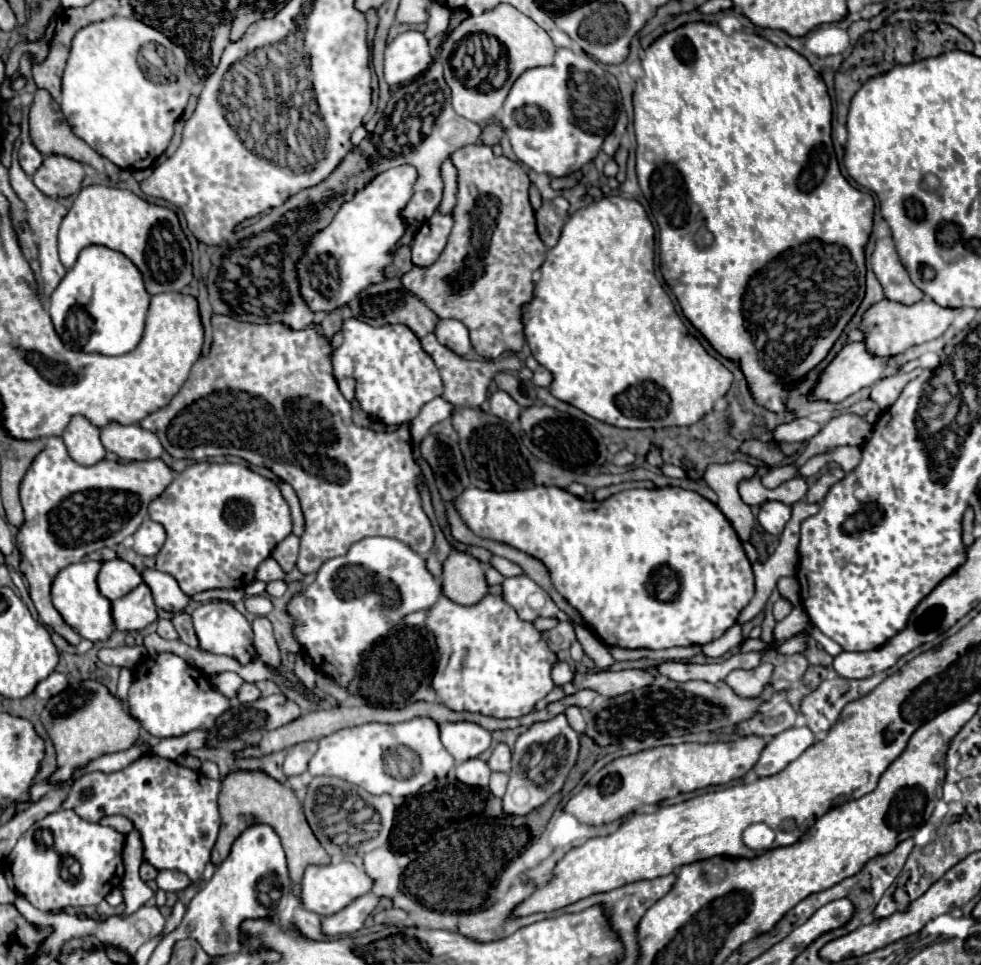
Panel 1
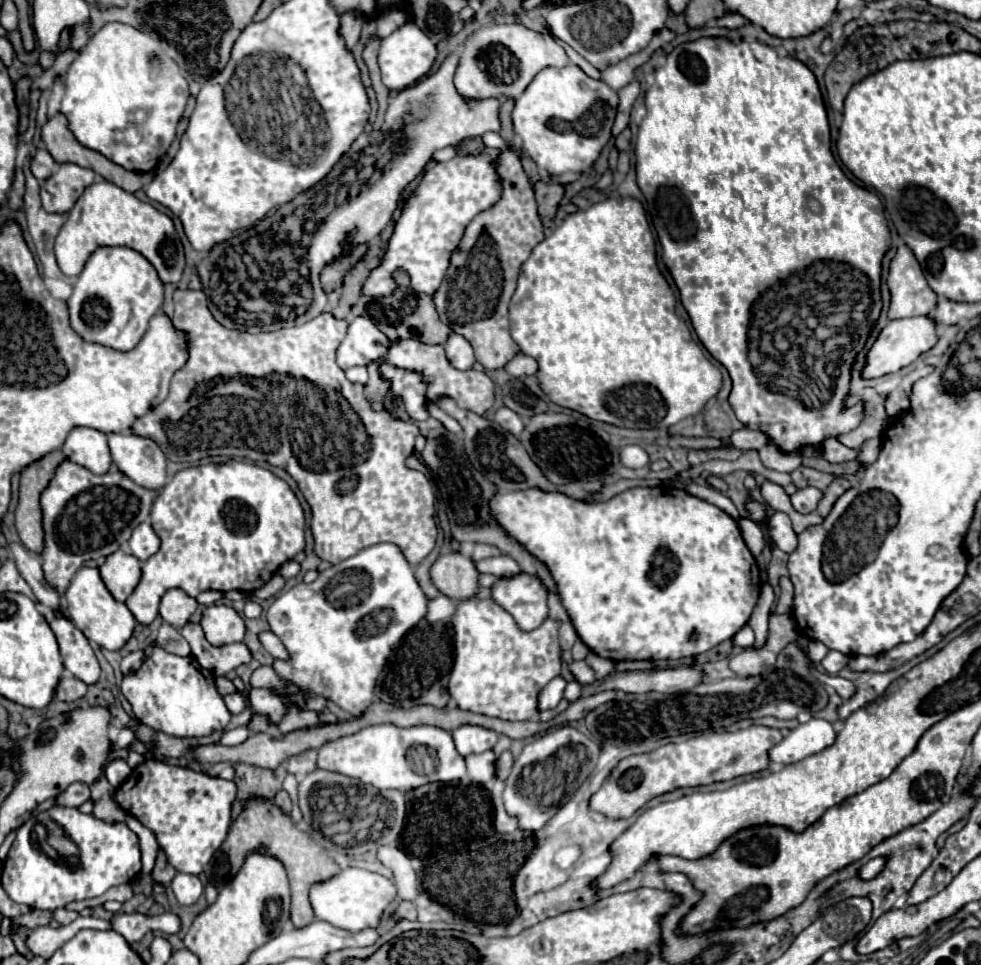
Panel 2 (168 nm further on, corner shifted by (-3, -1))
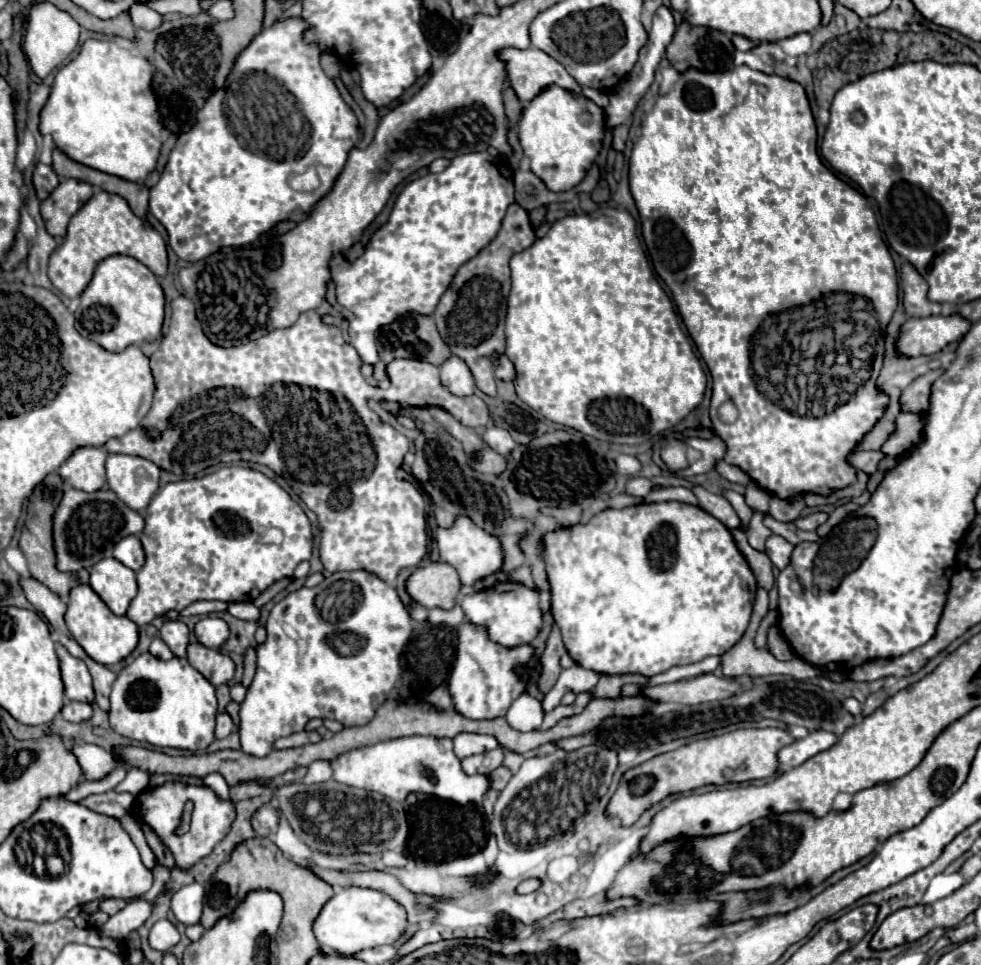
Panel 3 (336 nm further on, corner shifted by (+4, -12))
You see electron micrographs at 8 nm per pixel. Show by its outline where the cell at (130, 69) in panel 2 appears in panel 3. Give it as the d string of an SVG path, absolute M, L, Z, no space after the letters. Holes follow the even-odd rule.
M88 39L80 47L80 53L56 73L50 97L40 113L40 133L52 135L56 147L76 163L134 183L142 183L146 175L156 167L164 131L156 109L158 103L150 87L152 75L154 69L146 59L132 55L116 43Z

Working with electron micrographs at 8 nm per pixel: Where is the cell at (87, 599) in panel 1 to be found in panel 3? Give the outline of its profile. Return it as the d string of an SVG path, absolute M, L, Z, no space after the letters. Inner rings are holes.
M78 585L70 591L68 611L66 611L66 625L82 645L82 649L102 665L114 665L126 659L134 647L138 645L138 625L128 617L114 615L106 603L92 591L90 585Z

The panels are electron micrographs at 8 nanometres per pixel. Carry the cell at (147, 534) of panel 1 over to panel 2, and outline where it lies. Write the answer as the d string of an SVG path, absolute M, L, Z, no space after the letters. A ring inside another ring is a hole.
M143 522L139 524L139 528L135 528L131 540L129 540L129 548L131 548L131 554L135 558L139 558L141 562L145 562L147 558L151 558L161 546L161 540L159 536L155 534L155 530L151 528L149 522Z

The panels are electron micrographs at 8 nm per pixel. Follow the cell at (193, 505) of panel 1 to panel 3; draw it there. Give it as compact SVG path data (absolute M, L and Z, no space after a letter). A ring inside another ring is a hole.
M222 467L202 479L164 485L150 501L144 521L146 525L140 533L140 541L146 553L146 563L136 573L138 595L128 609L128 619L136 625L148 625L154 617L162 617L170 609L182 611L190 603L202 599L218 599L226 603L254 601L274 581L292 577L300 561L310 561L312 557L312 525L302 507L276 481L248 467ZM268 529L280 529L284 541L268 541Z

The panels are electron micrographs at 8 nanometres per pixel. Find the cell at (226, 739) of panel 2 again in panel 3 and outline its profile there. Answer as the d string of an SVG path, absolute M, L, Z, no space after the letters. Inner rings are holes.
M340 571L340 573L334 573L332 577L324 579L320 585L316 587L302 587L294 593L288 593L280 603L274 605L274 609L270 611L268 615L268 621L266 621L266 631L268 631L268 637L264 643L260 643L256 647L256 675L254 675L254 681L252 685L248 687L248 693L246 693L246 699L240 703L240 741L242 741L242 751L248 753L248 755L254 755L254 757L266 757L270 751L272 751L272 745L276 739L280 737L286 737L286 735L292 735L296 731L304 731L306 723L314 717L320 717L320 719L336 719L340 721L344 727L354 727L354 725L366 725L376 709L386 701L386 697L394 691L396 683L400 681L400 675L402 675L402 669L400 669L400 655L402 655L402 649L404 645L408 643L410 639L410 633L412 633L412 619L406 611L406 607L402 605L398 593L394 587L390 587L388 583L384 583L382 579L378 579L376 575L372 573L366 573L366 571Z

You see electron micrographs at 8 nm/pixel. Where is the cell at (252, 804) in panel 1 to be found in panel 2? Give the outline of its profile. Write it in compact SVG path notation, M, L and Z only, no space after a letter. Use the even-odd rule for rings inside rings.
M251 796L243 804L243 810L237 816L237 820L233 820L225 842L221 844L221 848L215 852L213 860L205 868L207 878L213 880L215 886L225 884L227 880L231 880L237 874L245 856L253 850L261 850L261 846L267 854L273 854L275 858L279 858L283 862L285 870L287 870L289 884L291 884L291 890L293 890L293 910L291 910L293 924L297 928L307 926L313 920L313 910L311 910L311 904L309 904L311 884L335 876L339 872L339 866L329 856L329 852L323 850L307 832L299 830L297 824L291 820L291 816L285 814L273 800Z

